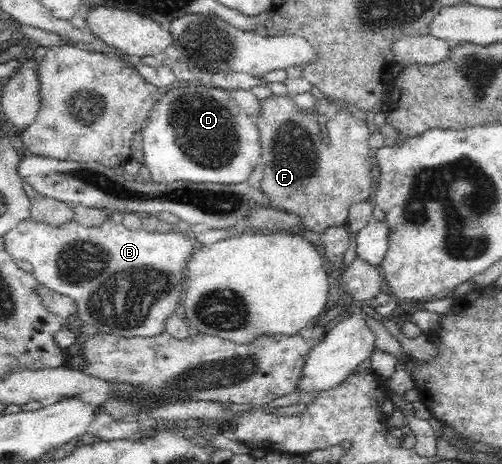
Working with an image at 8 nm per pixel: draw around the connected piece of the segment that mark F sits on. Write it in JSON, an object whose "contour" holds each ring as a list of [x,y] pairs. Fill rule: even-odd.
{"contour":[[[273,95],[260,100],[262,114],[255,120],[260,134],[261,156],[259,166],[263,167],[263,178],[258,189],[268,198],[268,207],[273,210],[295,214],[302,227],[317,234],[322,234],[331,226],[346,224],[348,210],[351,205],[371,199],[373,181],[376,178],[376,161],[372,155],[372,148],[368,145],[368,138],[373,129],[371,121],[357,119],[345,112],[332,100],[317,100],[312,113],[299,109],[291,97]],[[319,116],[325,116],[330,141],[323,143]]]}

